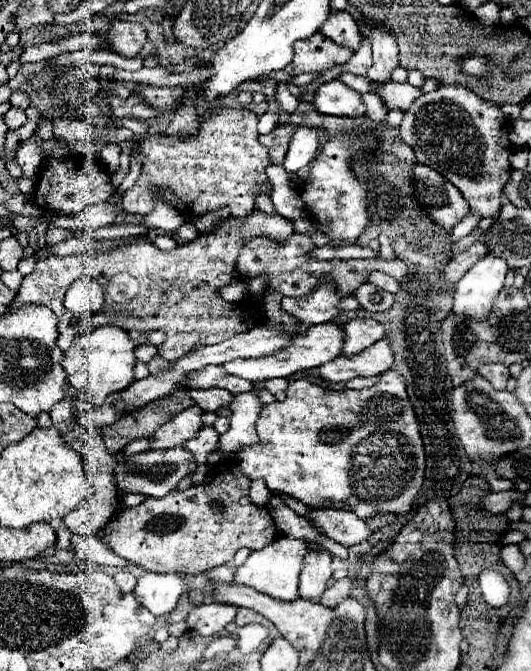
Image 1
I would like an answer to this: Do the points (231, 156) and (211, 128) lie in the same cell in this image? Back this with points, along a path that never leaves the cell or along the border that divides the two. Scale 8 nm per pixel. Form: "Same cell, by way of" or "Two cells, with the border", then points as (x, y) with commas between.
Same cell, by way of (231, 155), (206, 137)

